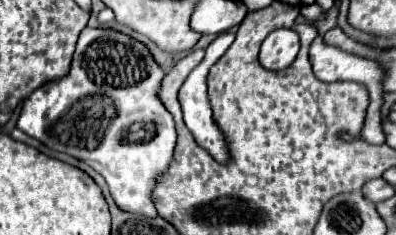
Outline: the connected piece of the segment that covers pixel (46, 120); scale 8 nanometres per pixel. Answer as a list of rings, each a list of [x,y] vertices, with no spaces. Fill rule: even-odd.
[[[85,27],[79,33],[69,75],[55,83],[57,89],[47,83],[29,95],[23,101],[17,127],[49,149],[85,161],[103,175],[121,211],[151,219],[157,215],[151,203],[151,189],[155,177],[171,163],[177,139],[173,117],[157,99],[163,75],[143,43],[113,29]],[[95,95],[109,97],[115,115],[67,115],[77,101]]]

